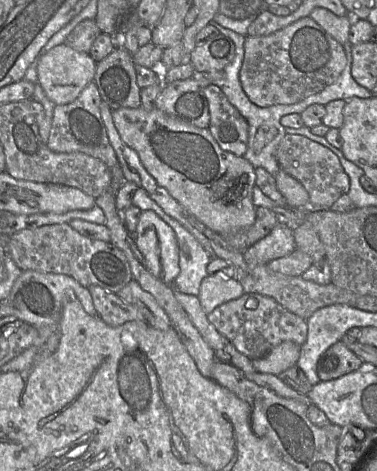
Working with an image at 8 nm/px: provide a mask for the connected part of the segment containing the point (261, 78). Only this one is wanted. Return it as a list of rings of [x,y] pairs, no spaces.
[[[310,17],[264,36],[246,36],[239,79],[251,102],[268,107],[295,104],[333,84],[347,58],[343,45]]]

